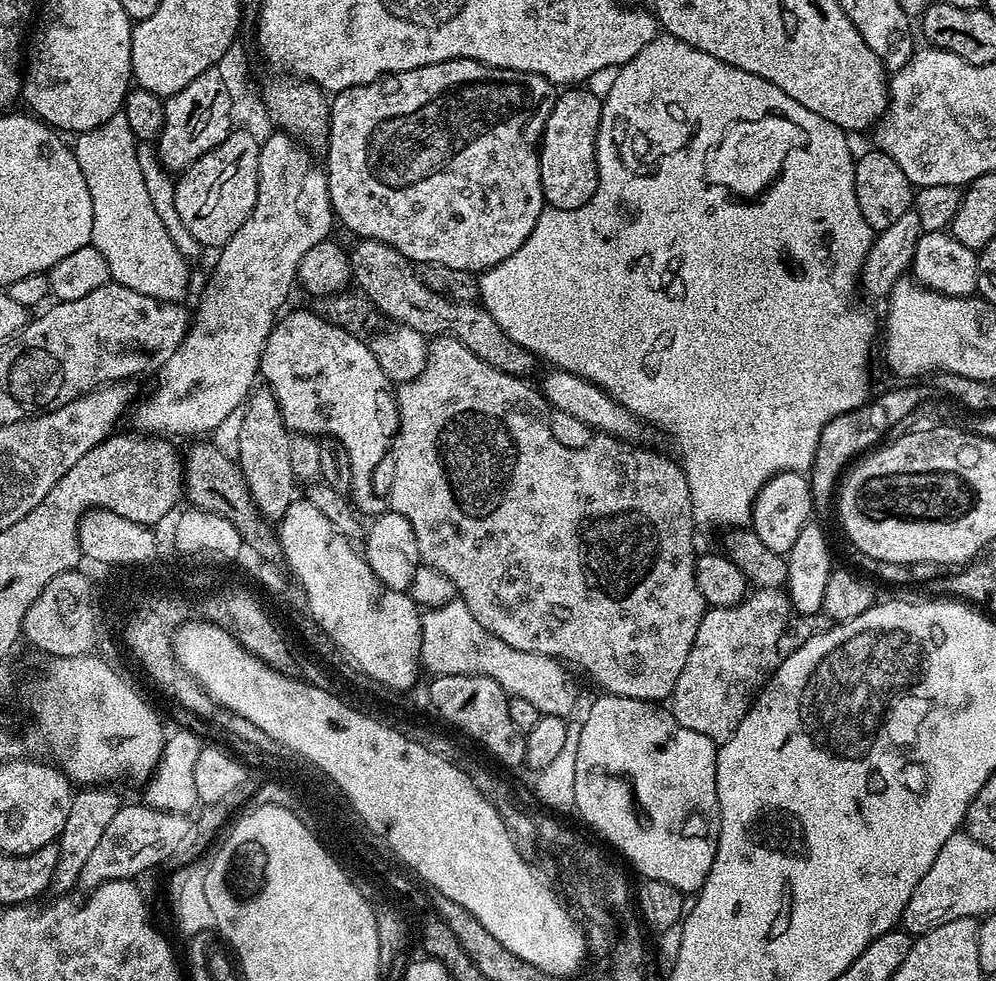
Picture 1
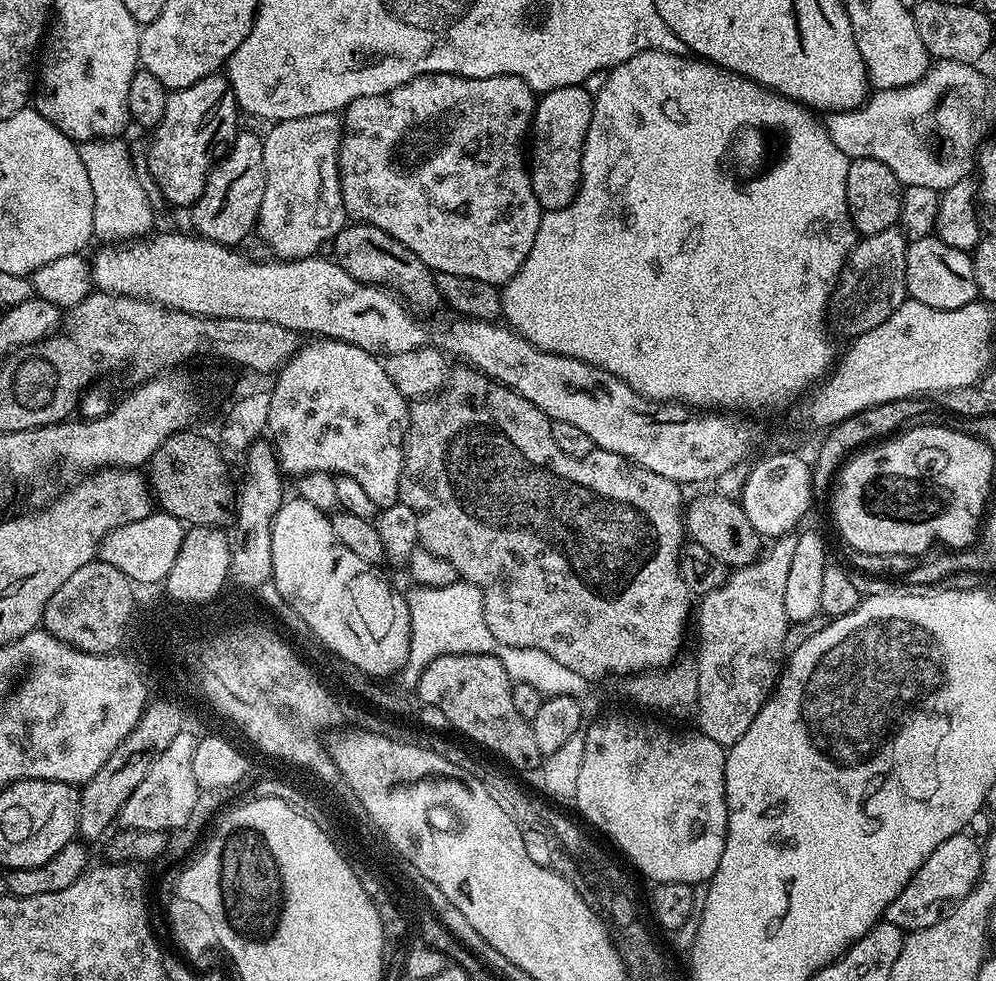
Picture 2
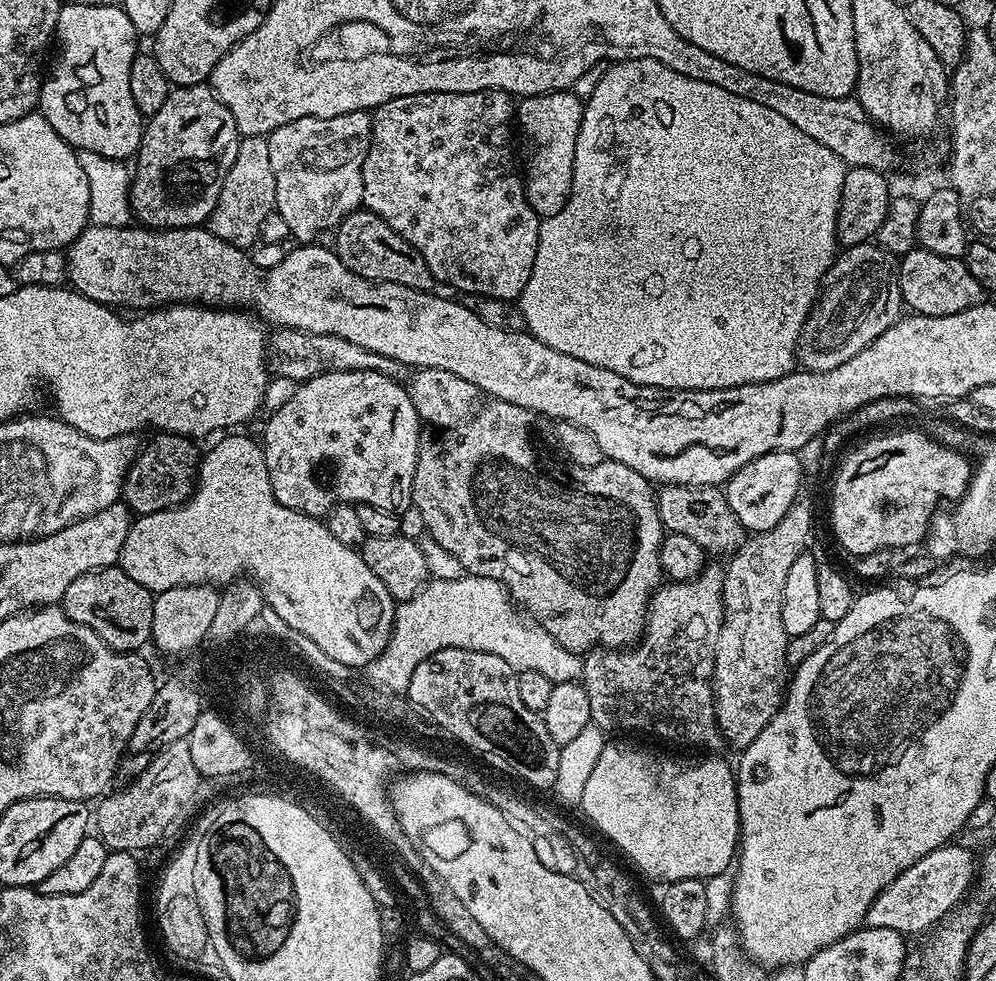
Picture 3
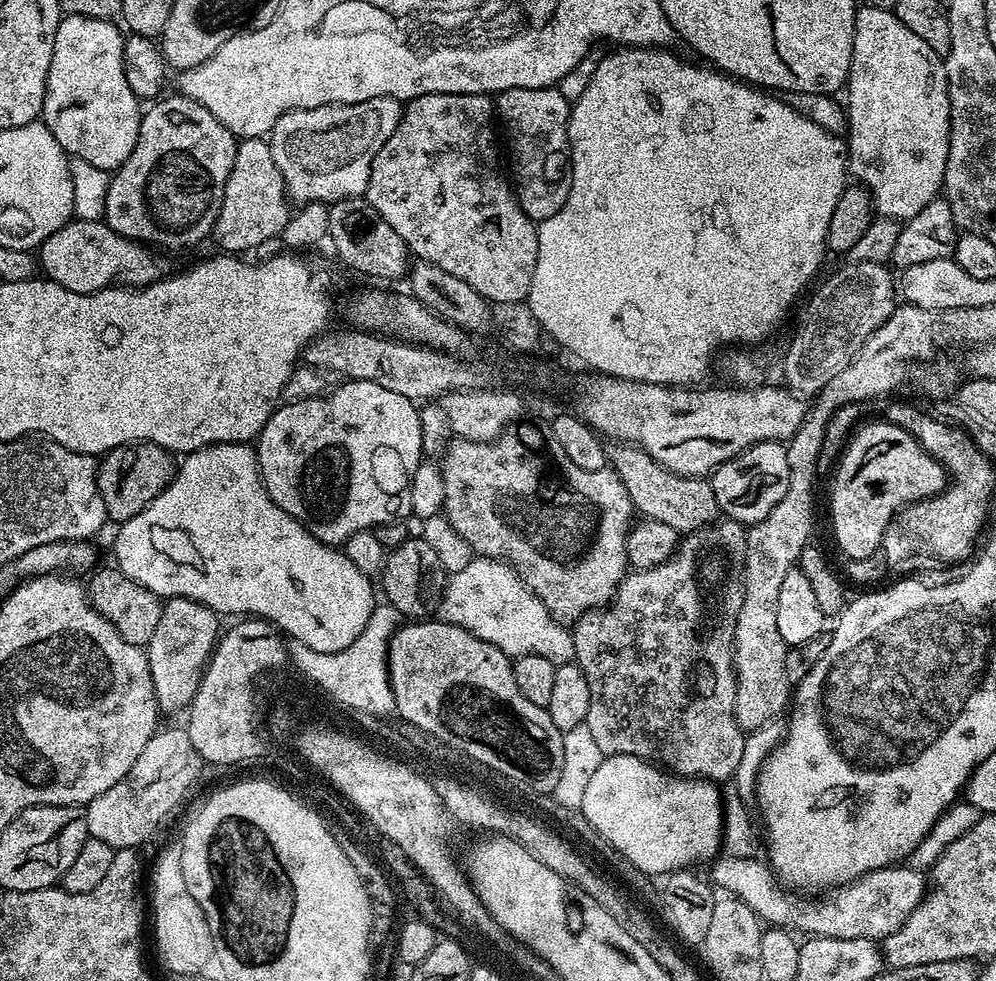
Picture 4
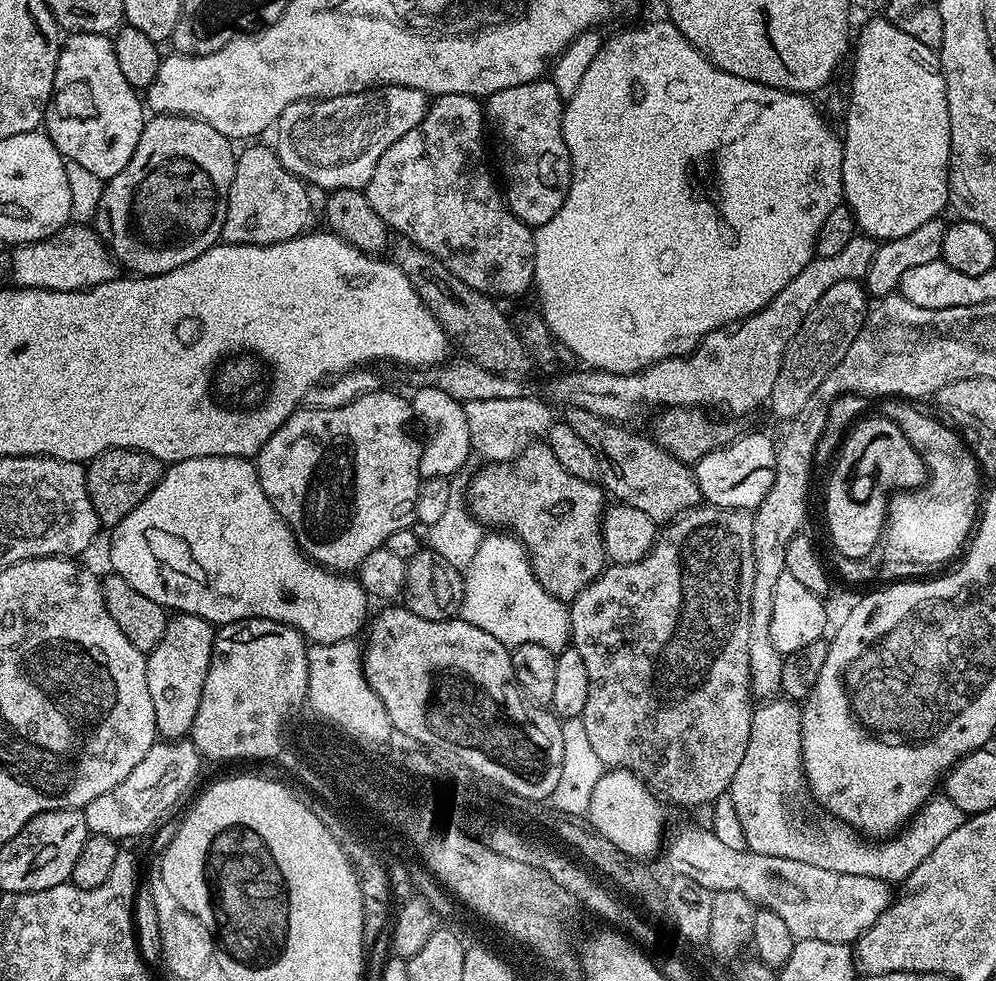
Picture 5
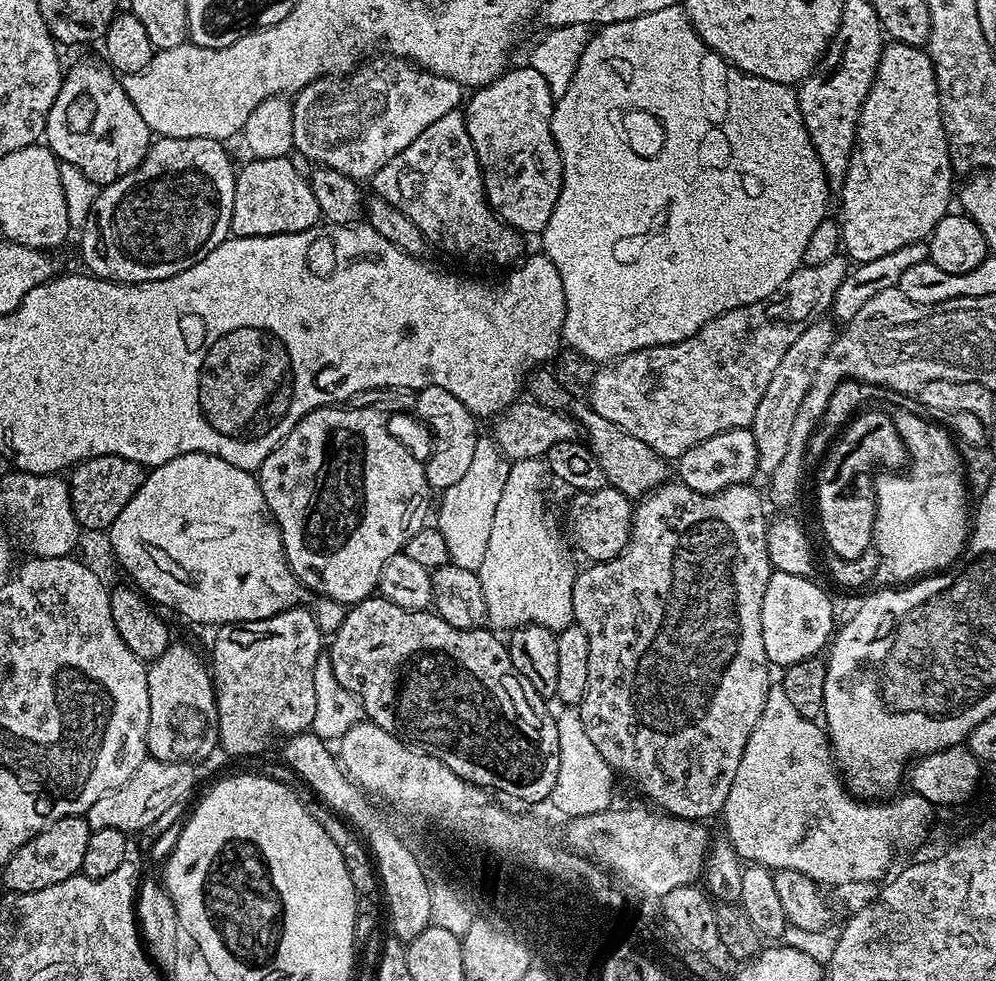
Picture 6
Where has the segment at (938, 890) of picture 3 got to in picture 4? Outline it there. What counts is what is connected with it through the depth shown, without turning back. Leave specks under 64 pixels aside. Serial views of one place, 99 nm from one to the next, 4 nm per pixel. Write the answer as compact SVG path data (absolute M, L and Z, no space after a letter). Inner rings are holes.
M724 856L717 859L711 865L711 868L711 883L717 889L725 888L723 890L725 893L746 902L746 906L750 906L750 910L754 910L765 925L787 926L792 930L797 928L798 931L805 932L803 935L808 938L825 936L826 938L866 938L877 942L883 941L885 936L894 934L904 925L906 918L910 918L912 911L922 903L926 895L925 873L911 866L893 866L879 868L876 872L868 872L865 876L859 876L857 880L851 880L848 884L840 885L831 894L825 895L828 896L825 900L816 901L803 900L800 897L803 895L792 890L786 890L785 885L776 879L771 867L760 858L742 860Z

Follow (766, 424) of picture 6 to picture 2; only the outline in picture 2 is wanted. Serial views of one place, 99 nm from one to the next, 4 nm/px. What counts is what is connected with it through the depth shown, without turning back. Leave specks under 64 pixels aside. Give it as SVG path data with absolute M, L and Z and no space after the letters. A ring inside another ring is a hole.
M899 227L882 230L882 234L857 239L852 253L840 271L836 289L828 300L826 320L847 338L855 338L882 326L908 296L906 286L906 254L909 241Z

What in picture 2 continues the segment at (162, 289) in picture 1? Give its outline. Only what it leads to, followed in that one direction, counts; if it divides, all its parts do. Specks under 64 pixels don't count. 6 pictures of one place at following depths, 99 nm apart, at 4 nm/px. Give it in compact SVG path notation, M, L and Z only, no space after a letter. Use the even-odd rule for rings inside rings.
M103 137L81 141L77 148L94 193L93 235L108 244L130 242L149 235L156 212L134 173L127 143L119 137Z

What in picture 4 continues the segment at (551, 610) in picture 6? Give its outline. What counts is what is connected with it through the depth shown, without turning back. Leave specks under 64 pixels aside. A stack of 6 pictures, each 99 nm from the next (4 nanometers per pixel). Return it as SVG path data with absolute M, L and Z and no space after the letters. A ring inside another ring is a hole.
M473 558L470 566L451 573L438 601L438 616L444 623L457 624L462 630L498 646L498 650L502 650L510 658L538 655L548 659L555 666L573 663L576 658L571 631L548 613L544 603L524 585L512 565L502 560Z

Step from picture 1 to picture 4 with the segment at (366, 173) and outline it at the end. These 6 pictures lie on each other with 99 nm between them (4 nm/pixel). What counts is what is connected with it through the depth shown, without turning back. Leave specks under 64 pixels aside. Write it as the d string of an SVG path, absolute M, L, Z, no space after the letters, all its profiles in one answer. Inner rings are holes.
M479 92L478 94L426 94L418 96L414 100L407 101L403 109L398 126L394 130L392 137L378 150L374 162L370 166L370 182L366 199L390 226L394 226L398 238L402 238L408 244L408 251L416 260L425 260L438 270L446 270L446 274L454 274L454 278L462 278L462 282L474 286L478 294L482 294L492 304L498 302L518 302L527 301L528 291L534 282L534 266L538 266L538 234L537 225L529 216L520 209L516 202L516 193L513 185L502 173L496 169L496 132L492 129L494 124L494 100L491 95Z

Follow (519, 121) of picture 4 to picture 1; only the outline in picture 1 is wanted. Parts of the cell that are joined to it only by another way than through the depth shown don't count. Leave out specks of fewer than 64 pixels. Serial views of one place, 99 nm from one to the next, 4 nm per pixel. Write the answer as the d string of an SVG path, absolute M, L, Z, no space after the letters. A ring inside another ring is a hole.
M568 86L557 95L540 140L542 194L547 207L574 210L590 202L598 186L596 139L601 118L601 97L595 96L587 86Z

